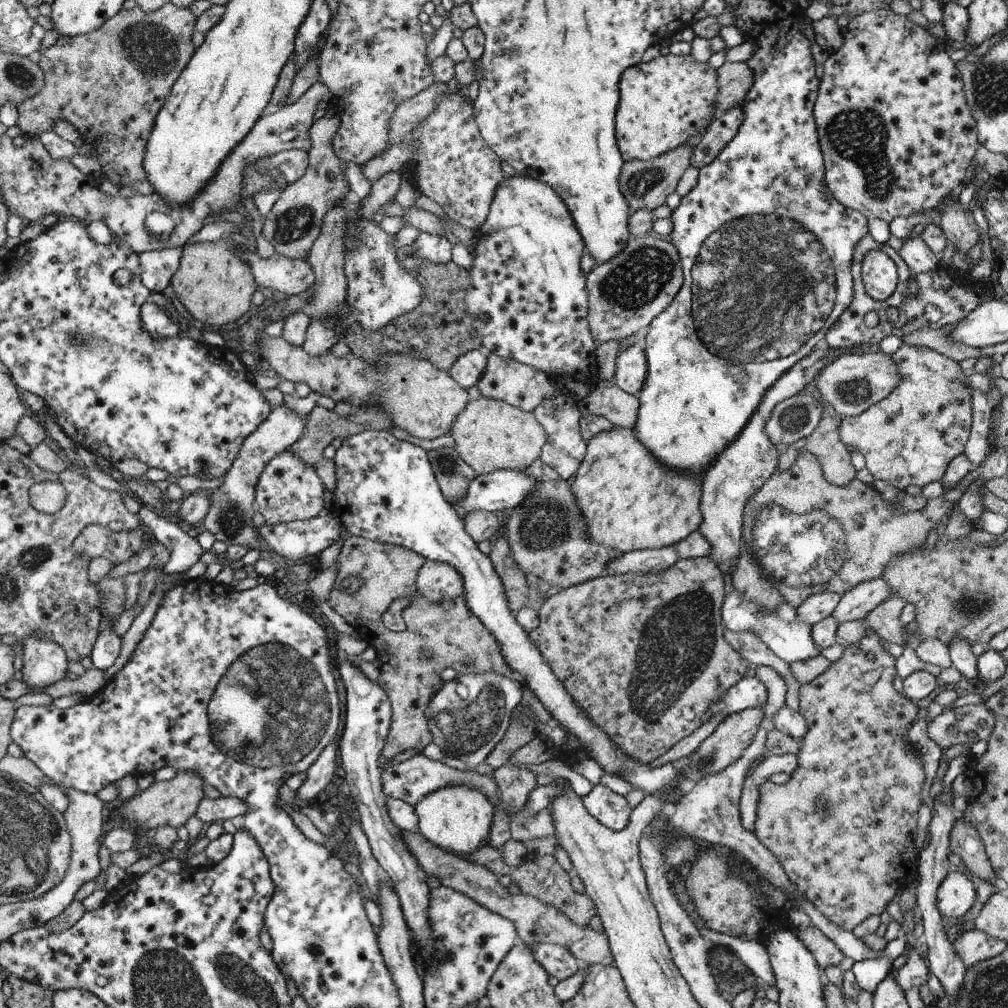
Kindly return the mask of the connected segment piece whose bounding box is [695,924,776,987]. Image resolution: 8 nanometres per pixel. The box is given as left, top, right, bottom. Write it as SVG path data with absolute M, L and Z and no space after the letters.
M695 924L695 926L699 929L700 934L709 941L711 946L723 945L733 951L744 962L746 968L758 978L759 982L764 983L768 987L776 986L775 974L763 941L746 941L741 938L717 933L716 930L700 926L700 924Z

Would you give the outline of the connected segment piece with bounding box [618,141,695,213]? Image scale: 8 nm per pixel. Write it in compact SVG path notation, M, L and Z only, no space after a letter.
M689 141L688 144L678 146L670 152L664 152L652 160L624 161L620 178L618 178L618 186L620 186L620 192L624 194L624 198L630 206L631 213L640 209L654 210L665 203L666 198L676 190L680 178L684 176L684 172L691 165L694 147L695 144Z

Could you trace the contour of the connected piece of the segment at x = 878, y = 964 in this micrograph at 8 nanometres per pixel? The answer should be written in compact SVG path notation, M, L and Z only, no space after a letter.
M900 936L890 941L878 958L856 961L851 970L861 990L873 993L876 986L890 973L892 962L904 953L907 945L907 941Z

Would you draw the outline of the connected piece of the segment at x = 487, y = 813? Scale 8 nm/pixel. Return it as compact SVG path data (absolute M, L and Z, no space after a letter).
M456 784L438 788L436 792L422 797L414 807L418 814L419 832L442 850L450 850L458 857L465 857L488 845L495 809L480 790Z

